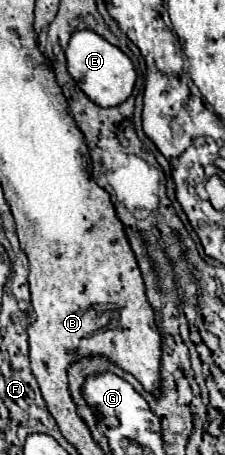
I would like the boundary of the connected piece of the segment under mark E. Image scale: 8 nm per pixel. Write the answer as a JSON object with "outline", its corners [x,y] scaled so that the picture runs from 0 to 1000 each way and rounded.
{"outline":[[[356,66],[311,84],[311,97],[293,105],[293,136],[302,136],[302,158],[329,171],[329,180],[356,189],[356,198],[418,229],[453,237],[533,233],[596,193],[604,154],[587,132],[542,110],[524,110],[516,101],[498,101],[409,66]]]}

